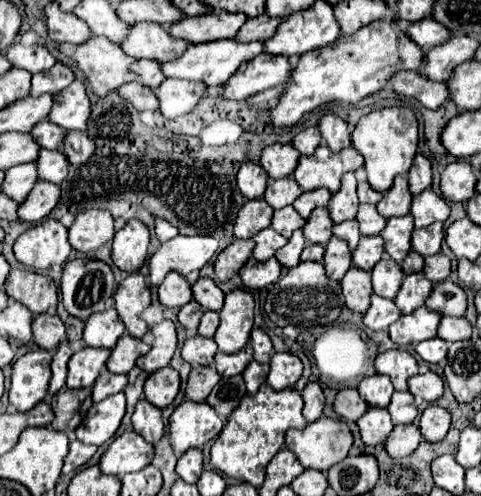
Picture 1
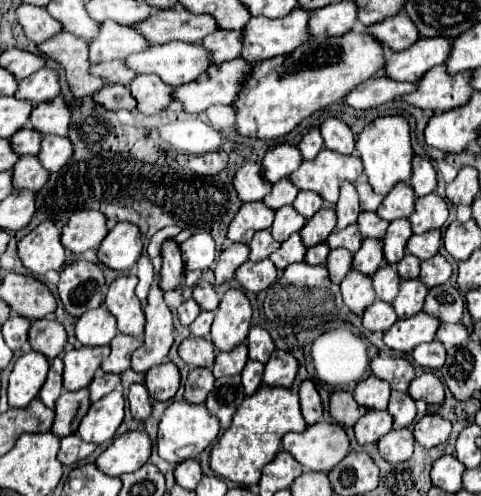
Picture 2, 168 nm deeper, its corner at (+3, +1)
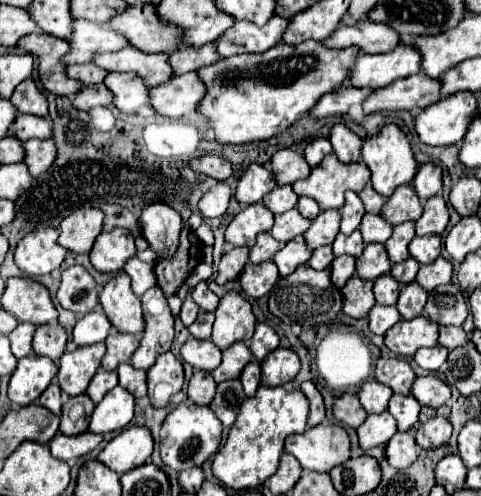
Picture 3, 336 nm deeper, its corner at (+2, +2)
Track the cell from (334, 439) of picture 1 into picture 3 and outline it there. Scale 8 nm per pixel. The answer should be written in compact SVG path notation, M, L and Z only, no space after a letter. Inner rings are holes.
M319 424L285 438L285 452L293 454L305 470L329 472L349 460L349 434L343 426Z

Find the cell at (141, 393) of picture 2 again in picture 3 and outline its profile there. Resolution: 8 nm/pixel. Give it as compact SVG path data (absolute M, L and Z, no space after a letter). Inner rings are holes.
M121 364L117 368L117 374L119 374L119 386L129 390L129 394L133 394L135 398L141 398L147 394L147 378L143 370L135 370L129 364Z

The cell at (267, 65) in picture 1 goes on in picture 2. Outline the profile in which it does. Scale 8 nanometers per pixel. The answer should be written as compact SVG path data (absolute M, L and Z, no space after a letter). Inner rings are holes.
M242 57L210 65L204 75L198 75L192 83L174 89L172 99L178 101L186 113L202 113L210 105L230 105L250 67L252 65L248 65Z

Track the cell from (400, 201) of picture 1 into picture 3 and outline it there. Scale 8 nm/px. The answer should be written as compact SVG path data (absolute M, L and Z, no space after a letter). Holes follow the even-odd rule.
M411 184L397 186L393 196L387 198L387 202L381 208L381 218L385 218L389 224L401 224L407 220L417 220L421 218L423 206L417 198L417 192Z

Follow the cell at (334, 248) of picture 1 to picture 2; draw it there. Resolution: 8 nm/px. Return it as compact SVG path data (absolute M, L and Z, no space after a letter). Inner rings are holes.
M332 249L326 259L326 267L330 271L332 283L340 283L352 267L352 253L346 249Z

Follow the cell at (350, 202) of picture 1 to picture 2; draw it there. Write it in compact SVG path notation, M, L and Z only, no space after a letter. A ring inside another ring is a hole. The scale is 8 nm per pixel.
M344 183L340 187L340 199L336 203L336 213L338 213L338 229L344 229L356 223L360 215L360 205L358 205L356 187L352 183Z

